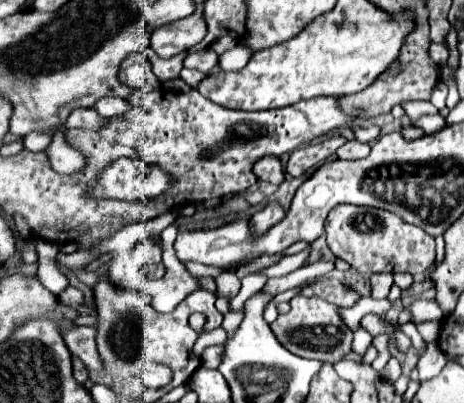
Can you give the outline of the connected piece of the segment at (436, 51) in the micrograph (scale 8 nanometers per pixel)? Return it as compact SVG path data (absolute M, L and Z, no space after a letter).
M430 42L428 54L430 54L432 62L434 62L434 64L438 64L438 66L446 64L446 60L448 60L448 50L446 50L446 46L444 46L444 44L436 44L436 42Z

